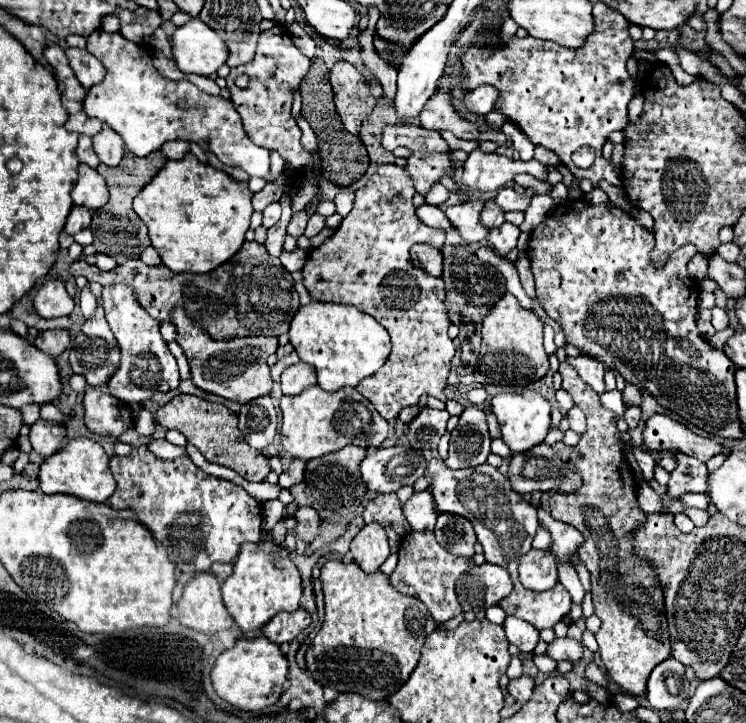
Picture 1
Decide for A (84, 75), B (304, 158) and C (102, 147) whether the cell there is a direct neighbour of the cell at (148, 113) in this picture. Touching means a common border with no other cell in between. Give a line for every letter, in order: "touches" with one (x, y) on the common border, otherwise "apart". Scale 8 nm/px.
A: touches (101, 64)
B: touches (245, 129)
C: touches (117, 134)

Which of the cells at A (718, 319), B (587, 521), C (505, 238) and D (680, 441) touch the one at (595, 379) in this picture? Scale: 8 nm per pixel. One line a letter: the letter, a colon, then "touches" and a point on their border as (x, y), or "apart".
A: apart
B: touches (582, 378)
C: apart
D: apart

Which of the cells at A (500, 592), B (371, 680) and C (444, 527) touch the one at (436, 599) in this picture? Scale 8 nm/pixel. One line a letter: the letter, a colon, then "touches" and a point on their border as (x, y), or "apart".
A: touches (455, 587)
B: touches (413, 596)
C: touches (448, 550)

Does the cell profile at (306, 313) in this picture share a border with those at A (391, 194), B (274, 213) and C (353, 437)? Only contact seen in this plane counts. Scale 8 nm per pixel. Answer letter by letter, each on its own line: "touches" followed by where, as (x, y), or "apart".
A: touches (375, 320)
B: apart
C: touches (334, 390)

